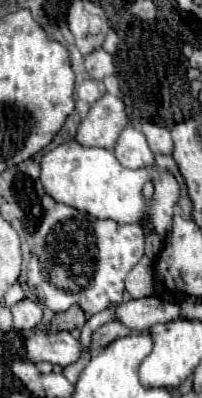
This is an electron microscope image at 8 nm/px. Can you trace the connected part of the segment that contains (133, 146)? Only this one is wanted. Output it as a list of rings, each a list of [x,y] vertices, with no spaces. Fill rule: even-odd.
[[[131,125],[121,131],[119,141],[115,145],[115,157],[127,169],[141,169],[141,167],[155,165],[155,159],[147,145],[145,135]]]

